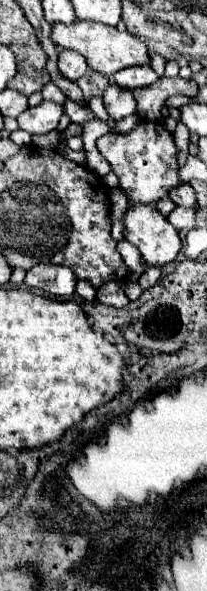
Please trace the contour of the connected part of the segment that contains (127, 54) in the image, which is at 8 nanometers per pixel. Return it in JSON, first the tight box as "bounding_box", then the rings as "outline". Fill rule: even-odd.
{"bounding_box":[52,22,150,76],"outline":[[[72,22],[70,26],[54,24],[52,26],[52,42],[58,48],[68,48],[82,54],[88,66],[104,76],[110,76],[122,68],[130,68],[136,64],[150,64],[150,56],[146,44],[128,32],[120,32],[114,26],[106,26],[100,22]]]}

